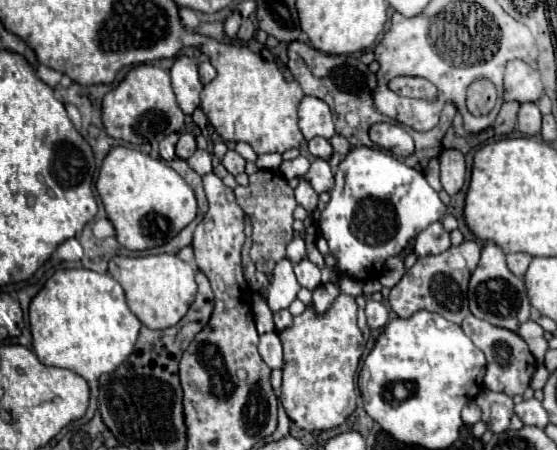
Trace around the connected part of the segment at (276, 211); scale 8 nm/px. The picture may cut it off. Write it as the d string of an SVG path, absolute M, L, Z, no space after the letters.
M257 171L249 175L249 185L241 187L237 185L233 189L239 207L251 217L253 223L253 247L251 247L251 259L257 267L257 271L271 275L277 261L285 257L285 247L293 239L293 211L297 207L297 201L293 197L293 189L289 183L285 183L285 177L277 171Z

